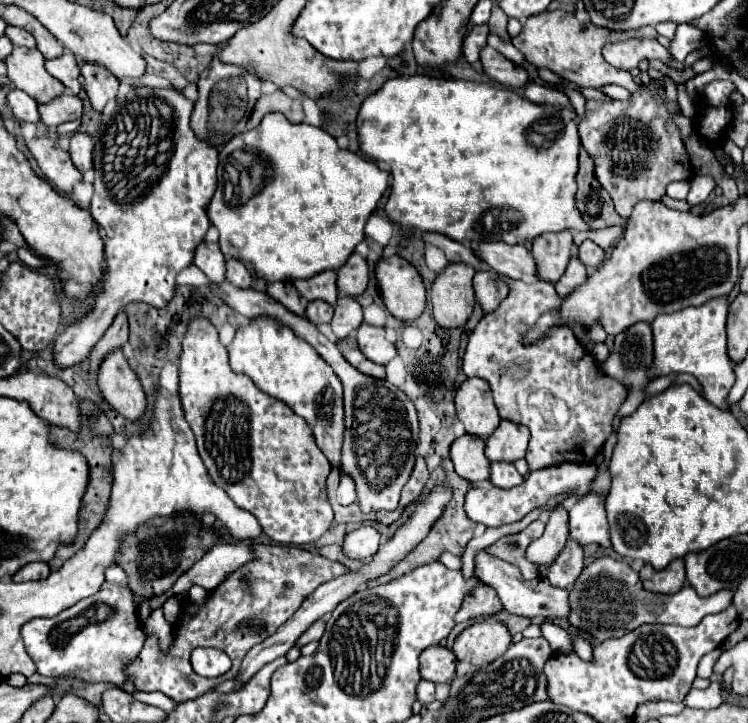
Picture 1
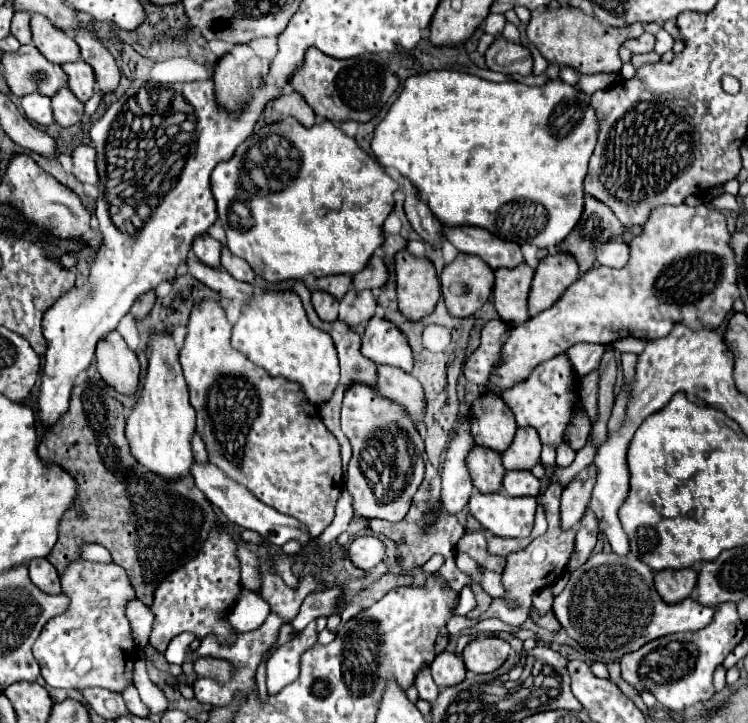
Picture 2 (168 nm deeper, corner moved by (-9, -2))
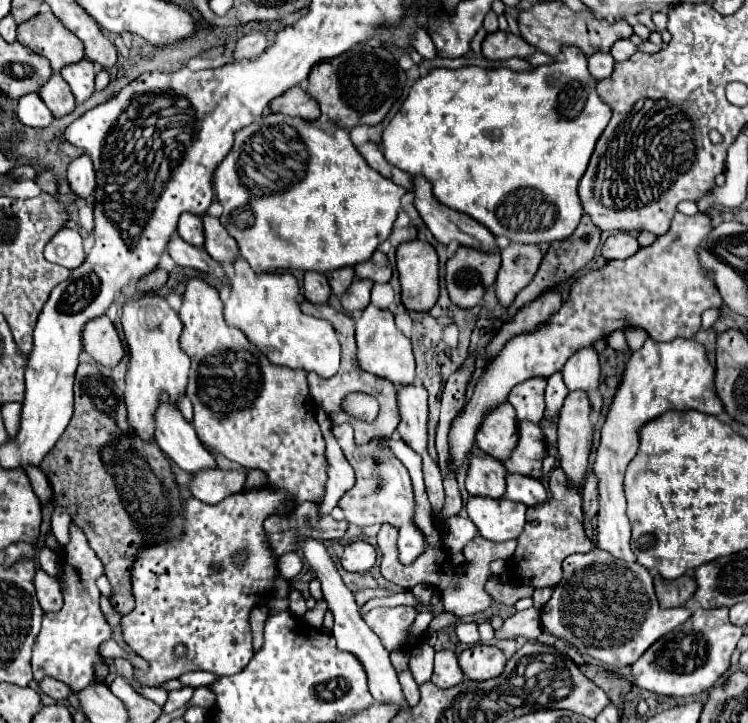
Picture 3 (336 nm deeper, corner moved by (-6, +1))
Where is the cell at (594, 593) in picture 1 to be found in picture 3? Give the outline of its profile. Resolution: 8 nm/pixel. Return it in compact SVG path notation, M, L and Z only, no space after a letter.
M595 548L587 554L565 558L563 578L541 610L541 628L581 654L611 668L623 668L633 666L653 642L683 624L689 616L691 612L683 606L673 610L659 608L653 592L653 576L641 564L617 560Z

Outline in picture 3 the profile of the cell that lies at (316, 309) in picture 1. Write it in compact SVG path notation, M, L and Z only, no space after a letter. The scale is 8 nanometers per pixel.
M315 270L305 272L303 294L313 304L325 304L329 300L329 294L331 294L331 286L329 286L325 274L317 274Z

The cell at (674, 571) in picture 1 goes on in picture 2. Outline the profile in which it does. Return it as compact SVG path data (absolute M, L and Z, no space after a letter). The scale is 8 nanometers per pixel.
M662 569L654 573L656 591L666 603L678 603L692 595L692 589L696 587L696 571L694 569Z

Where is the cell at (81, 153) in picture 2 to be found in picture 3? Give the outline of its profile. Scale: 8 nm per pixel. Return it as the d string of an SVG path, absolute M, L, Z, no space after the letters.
M79 156L69 164L69 172L67 172L71 190L77 198L87 198L93 194L97 182L95 182L95 172L93 172L93 164L87 156Z

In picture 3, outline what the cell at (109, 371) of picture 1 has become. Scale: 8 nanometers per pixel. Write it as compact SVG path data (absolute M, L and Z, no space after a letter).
M101 314L101 318L93 318L85 324L83 330L83 348L91 354L91 358L103 366L117 366L125 354L125 348L119 340L119 334L113 322Z

